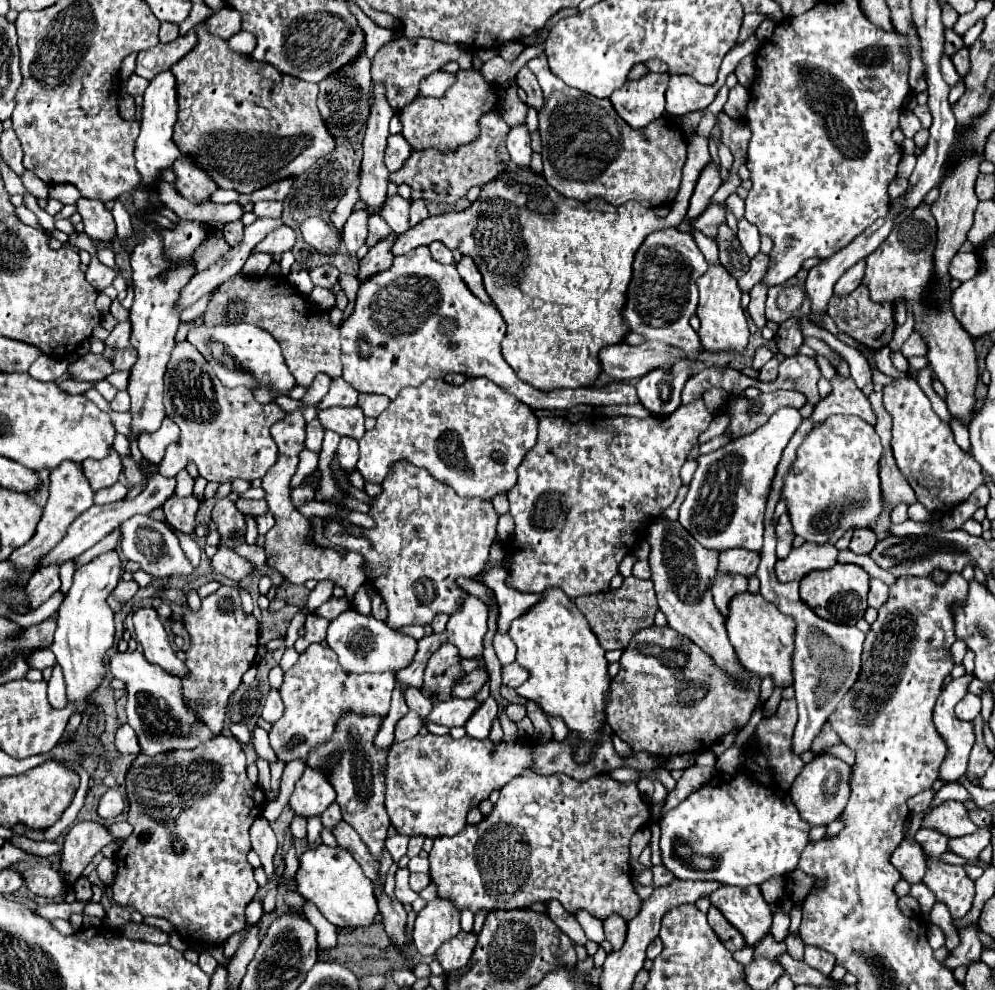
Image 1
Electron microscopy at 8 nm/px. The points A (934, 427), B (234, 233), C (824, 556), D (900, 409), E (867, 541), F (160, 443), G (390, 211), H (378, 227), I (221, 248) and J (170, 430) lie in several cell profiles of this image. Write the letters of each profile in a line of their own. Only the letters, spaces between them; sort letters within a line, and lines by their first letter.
A D
B
C
E
F J
G
H
I

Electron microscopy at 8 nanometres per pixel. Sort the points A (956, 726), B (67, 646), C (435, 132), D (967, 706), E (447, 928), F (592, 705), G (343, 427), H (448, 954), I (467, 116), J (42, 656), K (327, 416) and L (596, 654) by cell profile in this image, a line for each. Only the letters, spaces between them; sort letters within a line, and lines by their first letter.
A
B
C I
D
E
F L
G K
H
J

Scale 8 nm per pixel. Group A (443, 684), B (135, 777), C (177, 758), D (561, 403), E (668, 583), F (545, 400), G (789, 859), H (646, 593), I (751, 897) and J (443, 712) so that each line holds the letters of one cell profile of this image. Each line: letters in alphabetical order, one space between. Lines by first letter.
A
B C
D F
E
G
H
I
J

